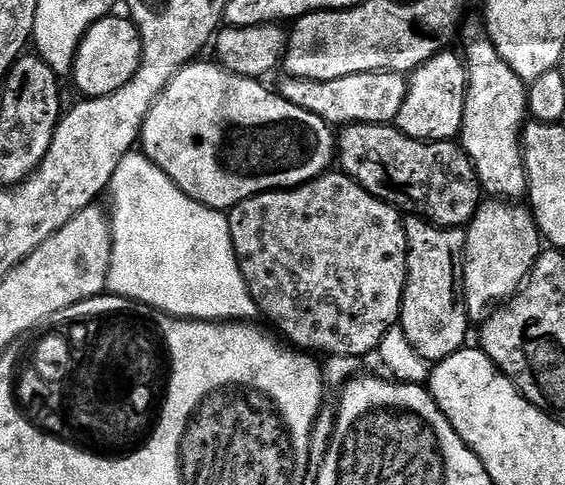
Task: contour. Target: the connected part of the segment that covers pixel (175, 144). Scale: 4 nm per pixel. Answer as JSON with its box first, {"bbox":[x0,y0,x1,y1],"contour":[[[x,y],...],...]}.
{"bbox":[138,60,337,212],"contour":[[[192,60],[176,71],[167,81],[167,86],[160,90],[159,95],[155,98],[155,103],[149,108],[143,120],[142,129],[139,131],[138,141],[141,143],[143,155],[153,164],[157,164],[157,168],[165,171],[169,180],[173,180],[173,184],[177,184],[177,188],[181,192],[185,192],[194,202],[208,206],[210,210],[229,212],[238,202],[253,194],[262,194],[264,190],[290,190],[291,187],[311,182],[312,179],[319,178],[332,169],[337,158],[337,134],[324,118],[313,116],[313,112],[305,112],[305,108],[297,108],[297,104],[285,100],[282,94],[274,89],[271,89],[272,91],[266,90],[261,84],[262,81],[243,78],[241,75],[233,73],[232,70],[228,70],[226,66],[216,64],[214,61],[212,61],[213,63],[203,61]]]}

